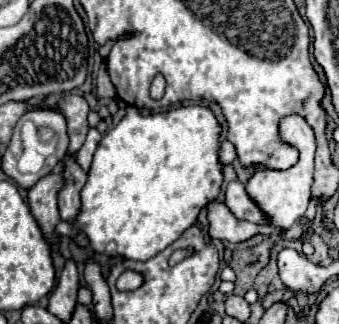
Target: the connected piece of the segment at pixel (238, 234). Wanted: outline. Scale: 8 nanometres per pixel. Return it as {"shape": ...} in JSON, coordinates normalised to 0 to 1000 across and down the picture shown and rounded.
{"shape":[[[622,617],[611,630],[611,673],[617,673],[617,735],[622,741],[681,741],[681,747],[717,747],[752,722],[785,728],[817,725],[817,710],[764,691],[740,691],[740,685],[717,685],[699,679],[676,642],[646,623],[646,617]]]}

